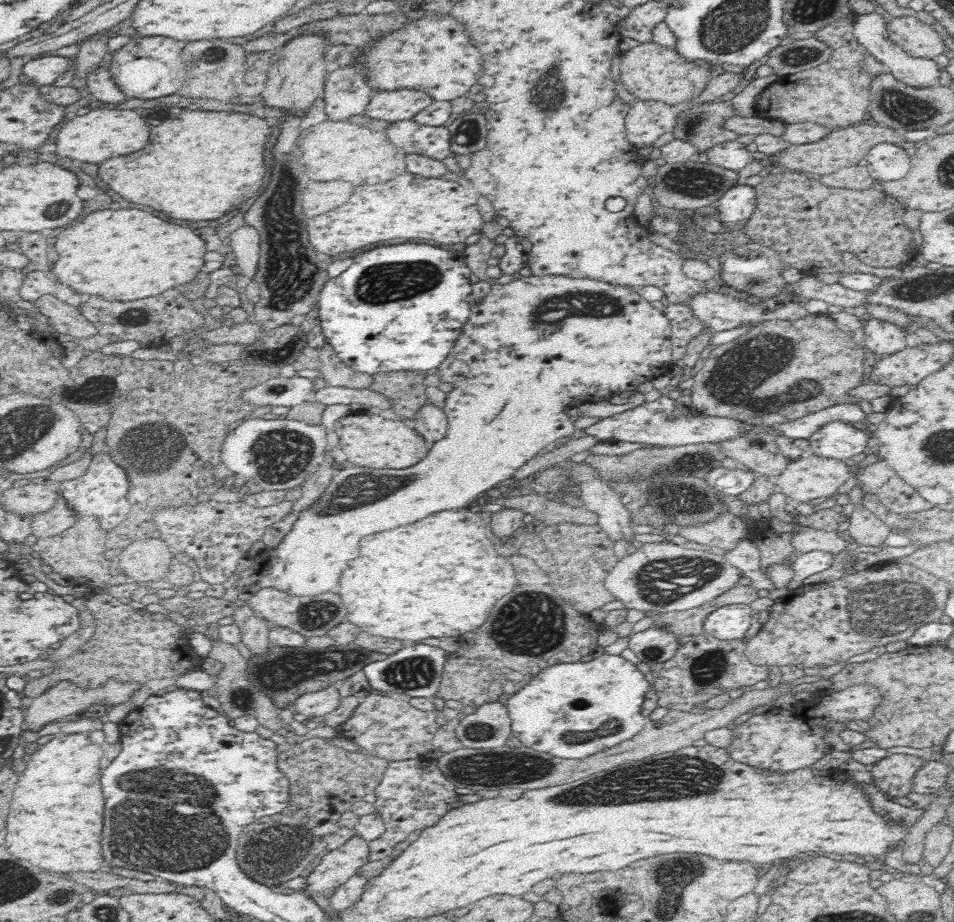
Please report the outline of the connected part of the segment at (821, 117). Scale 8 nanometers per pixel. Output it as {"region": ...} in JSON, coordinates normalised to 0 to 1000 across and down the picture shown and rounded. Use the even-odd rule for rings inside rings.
{"region":[[[888,13],[878,22],[857,35],[853,40],[865,48],[872,57],[864,69],[843,76],[843,87],[833,89],[830,80],[816,82],[814,87],[791,105],[789,117],[791,126],[801,129],[820,130],[826,133],[847,131],[868,137],[872,140],[901,134],[906,123],[912,115],[914,86],[907,82],[903,70],[910,55],[895,41],[895,15]]]}

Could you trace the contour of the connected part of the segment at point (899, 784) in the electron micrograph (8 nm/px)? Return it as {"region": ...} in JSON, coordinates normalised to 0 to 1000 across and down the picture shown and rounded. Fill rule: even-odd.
{"region":[[[933,818],[921,828],[911,831],[911,835],[931,863],[950,864],[956,859],[957,844],[971,824],[966,821],[952,818]]]}

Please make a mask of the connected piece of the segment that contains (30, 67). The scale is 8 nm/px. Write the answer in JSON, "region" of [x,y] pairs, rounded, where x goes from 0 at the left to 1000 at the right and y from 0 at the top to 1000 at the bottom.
{"region":[[[48,61],[27,66],[24,74],[23,87],[36,89],[40,93],[55,92],[73,74],[73,64],[65,61]]]}

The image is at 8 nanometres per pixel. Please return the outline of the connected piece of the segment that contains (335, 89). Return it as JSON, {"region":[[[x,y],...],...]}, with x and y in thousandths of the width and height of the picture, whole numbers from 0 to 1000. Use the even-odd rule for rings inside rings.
{"region":[[[361,72],[345,79],[336,105],[346,130],[363,130],[381,124],[391,105],[391,97],[379,80],[379,74]]]}

